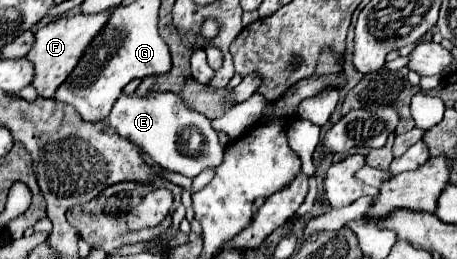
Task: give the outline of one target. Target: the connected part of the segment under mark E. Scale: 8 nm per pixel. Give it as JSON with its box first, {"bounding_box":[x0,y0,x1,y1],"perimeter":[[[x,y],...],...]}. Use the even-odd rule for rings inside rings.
{"bounding_box":[109,92,223,178],"perimeter":[[[151,92],[145,98],[131,94],[121,94],[119,100],[113,104],[109,114],[109,124],[129,142],[141,146],[161,168],[179,172],[187,178],[195,178],[207,168],[217,168],[219,162],[223,162],[223,146],[219,144],[217,132],[211,128],[211,120],[205,118],[199,112],[189,110],[179,94],[173,92]],[[197,128],[203,134],[203,152],[197,156],[191,156],[179,148],[179,138],[183,130]],[[207,146],[207,148],[205,148]]]}

